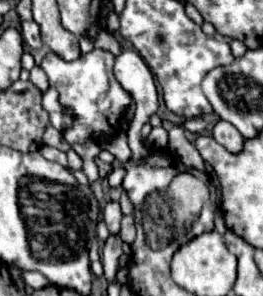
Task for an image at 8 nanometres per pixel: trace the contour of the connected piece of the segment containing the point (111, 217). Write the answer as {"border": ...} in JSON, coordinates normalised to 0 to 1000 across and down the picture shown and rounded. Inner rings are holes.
{"border":[[[411,682],[395,703],[395,750],[418,777],[418,791],[449,791],[456,784],[456,743],[464,743],[464,709],[449,682]]]}

